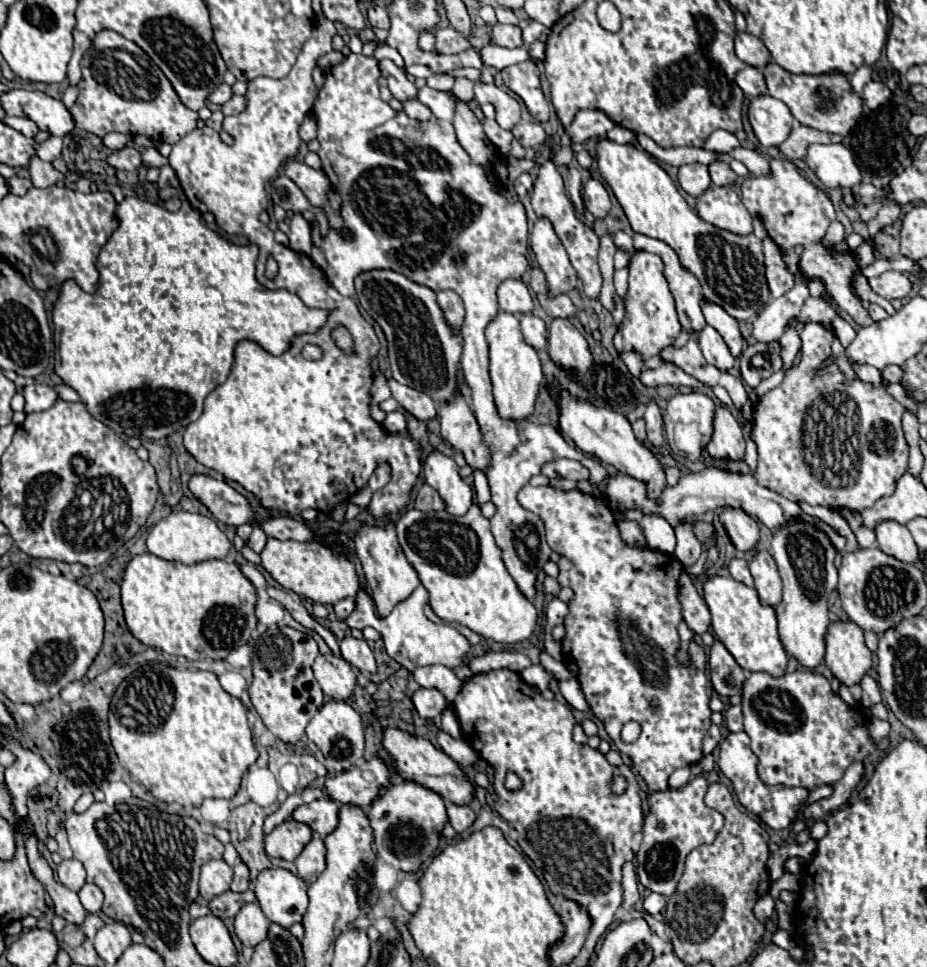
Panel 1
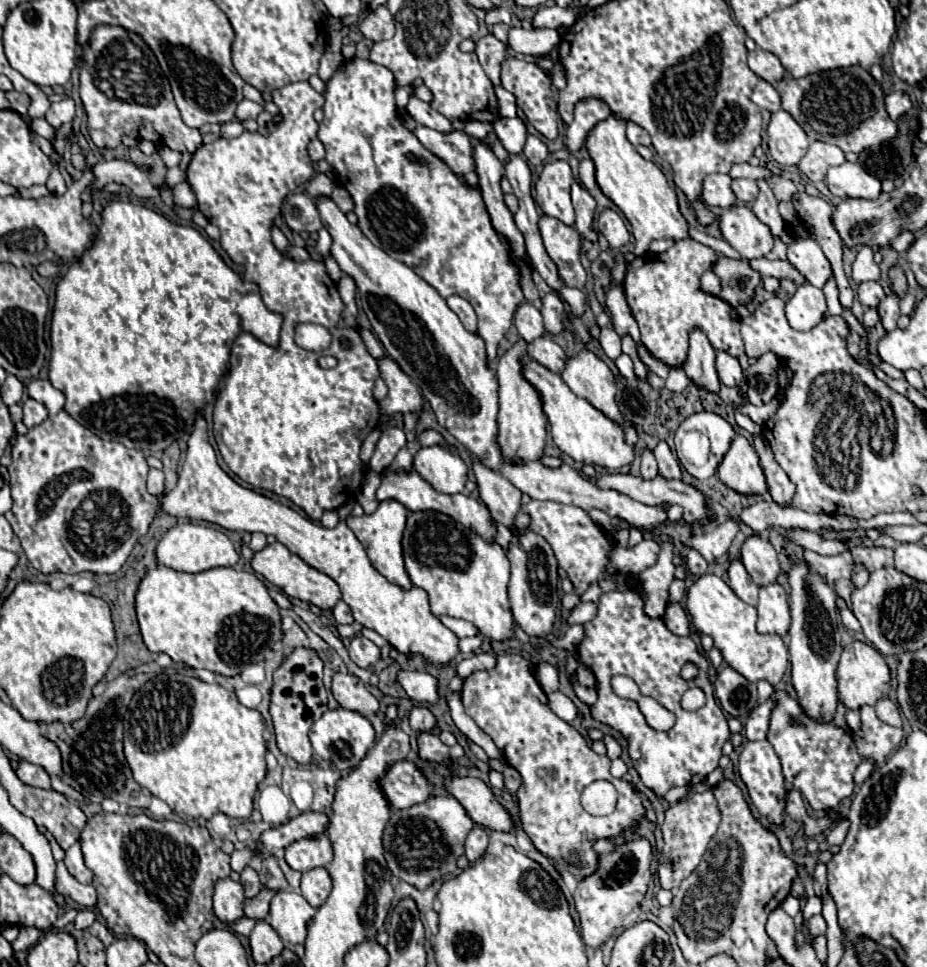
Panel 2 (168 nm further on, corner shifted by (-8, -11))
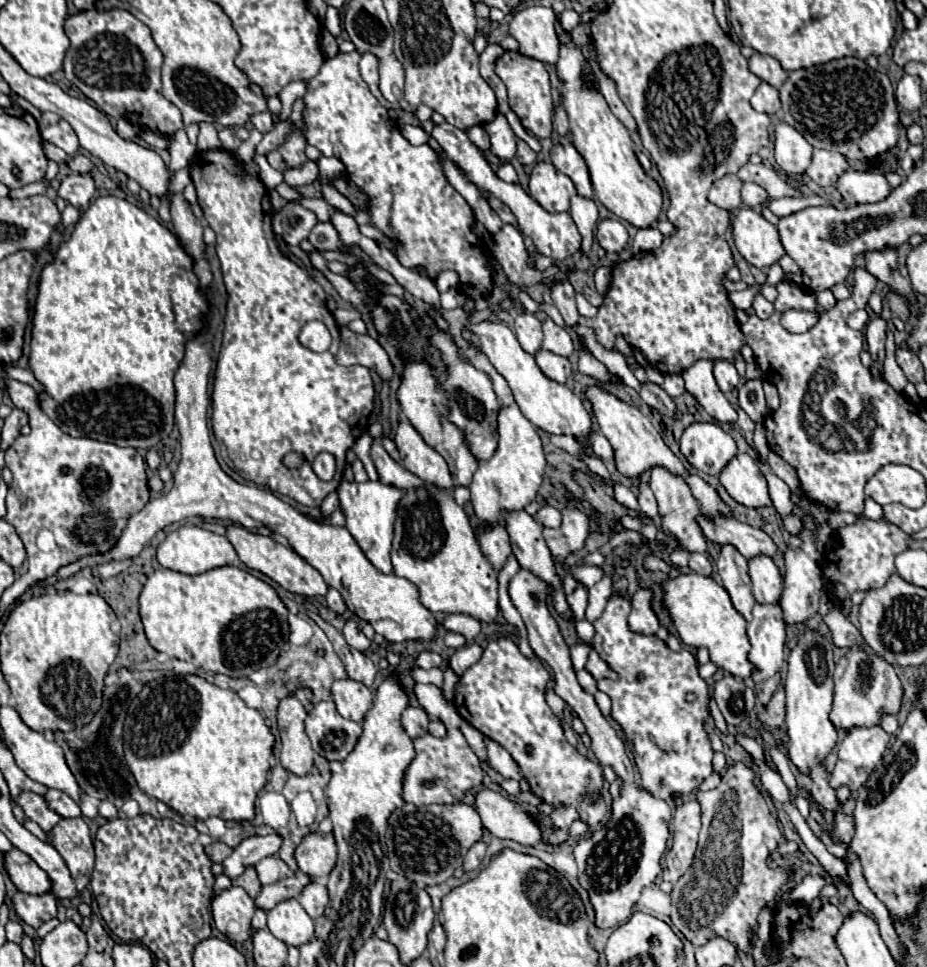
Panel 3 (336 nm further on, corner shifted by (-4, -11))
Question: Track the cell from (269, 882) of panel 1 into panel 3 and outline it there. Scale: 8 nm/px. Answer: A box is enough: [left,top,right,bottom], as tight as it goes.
[267,899,313,947]

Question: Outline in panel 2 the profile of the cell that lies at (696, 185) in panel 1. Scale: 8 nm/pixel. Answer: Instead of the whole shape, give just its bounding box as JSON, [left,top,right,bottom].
[703,175,735,207]

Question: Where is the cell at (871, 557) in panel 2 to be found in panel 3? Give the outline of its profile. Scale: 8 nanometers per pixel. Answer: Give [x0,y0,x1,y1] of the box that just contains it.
[831,517,909,601]

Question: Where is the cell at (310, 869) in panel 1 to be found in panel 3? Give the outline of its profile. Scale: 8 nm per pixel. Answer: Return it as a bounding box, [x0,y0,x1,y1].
[297,879,329,919]

